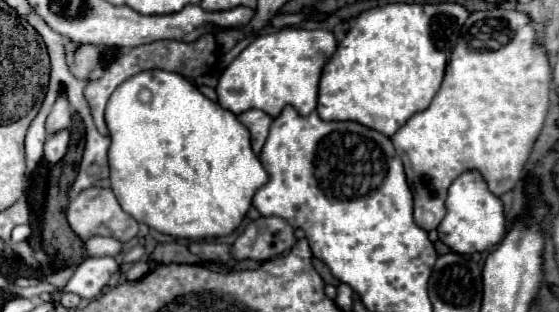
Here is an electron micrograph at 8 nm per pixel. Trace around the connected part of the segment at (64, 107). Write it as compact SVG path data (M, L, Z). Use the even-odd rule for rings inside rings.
M61 92L51 114L49 114L49 118L47 118L47 132L53 134L61 128L69 128L69 124L71 124L71 106L69 106L67 94Z

